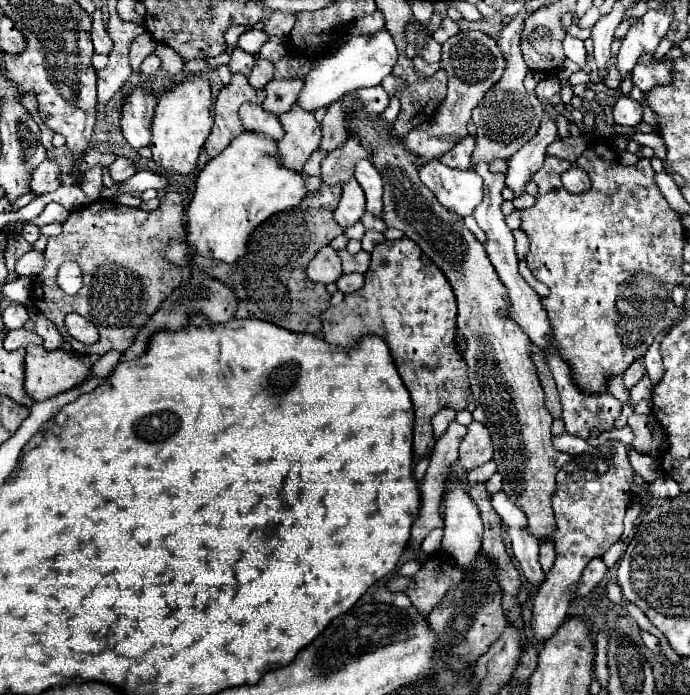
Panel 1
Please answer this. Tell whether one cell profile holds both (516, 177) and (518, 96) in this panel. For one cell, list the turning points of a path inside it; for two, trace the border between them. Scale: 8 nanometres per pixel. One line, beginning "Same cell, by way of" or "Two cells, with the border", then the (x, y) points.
Two cells, with the border (508, 160), (538, 133), (545, 112)

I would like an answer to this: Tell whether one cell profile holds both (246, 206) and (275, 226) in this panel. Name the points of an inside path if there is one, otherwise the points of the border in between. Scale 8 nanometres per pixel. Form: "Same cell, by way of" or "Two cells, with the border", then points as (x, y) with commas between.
Two cells, with the border (232, 263), (237, 261), (243, 254), (246, 254), (249, 236), (260, 223), (263, 223), (276, 213), (301, 206), (302, 201), (309, 194)

